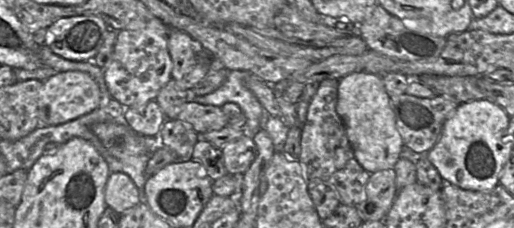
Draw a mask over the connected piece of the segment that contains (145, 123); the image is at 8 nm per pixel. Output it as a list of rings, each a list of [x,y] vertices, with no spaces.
[[[155,100],[145,106],[125,108],[123,115],[132,130],[146,137],[156,136],[166,119]]]

